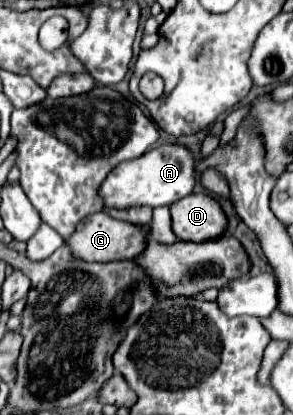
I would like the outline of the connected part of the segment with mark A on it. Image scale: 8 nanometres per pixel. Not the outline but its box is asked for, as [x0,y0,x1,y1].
[101,145,195,209]

